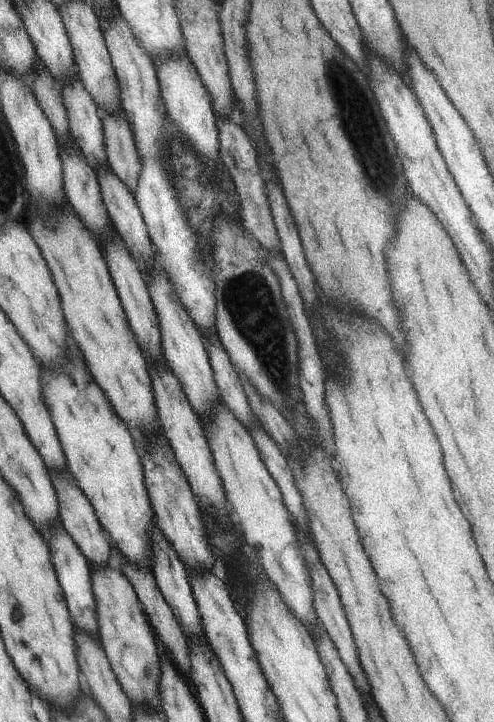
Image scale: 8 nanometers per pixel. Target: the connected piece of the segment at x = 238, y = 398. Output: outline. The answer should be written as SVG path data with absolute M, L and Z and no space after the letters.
M217 335L204 340L220 402L233 410L249 430L256 418L249 407L243 382Z

